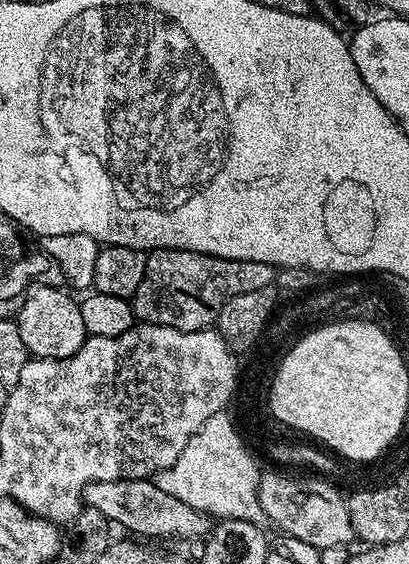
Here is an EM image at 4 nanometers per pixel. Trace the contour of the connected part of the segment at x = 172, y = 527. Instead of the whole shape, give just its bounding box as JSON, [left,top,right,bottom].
[82,477,210,538]

